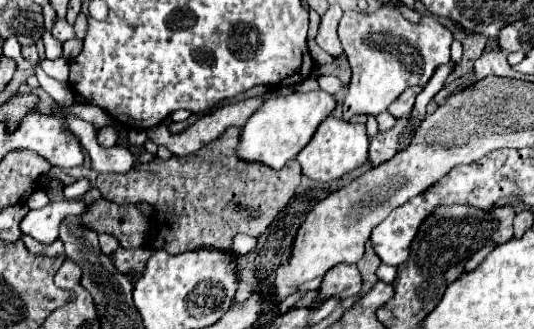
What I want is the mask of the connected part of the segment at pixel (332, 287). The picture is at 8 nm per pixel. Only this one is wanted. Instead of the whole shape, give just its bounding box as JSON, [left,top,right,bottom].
[320,263,362,301]

